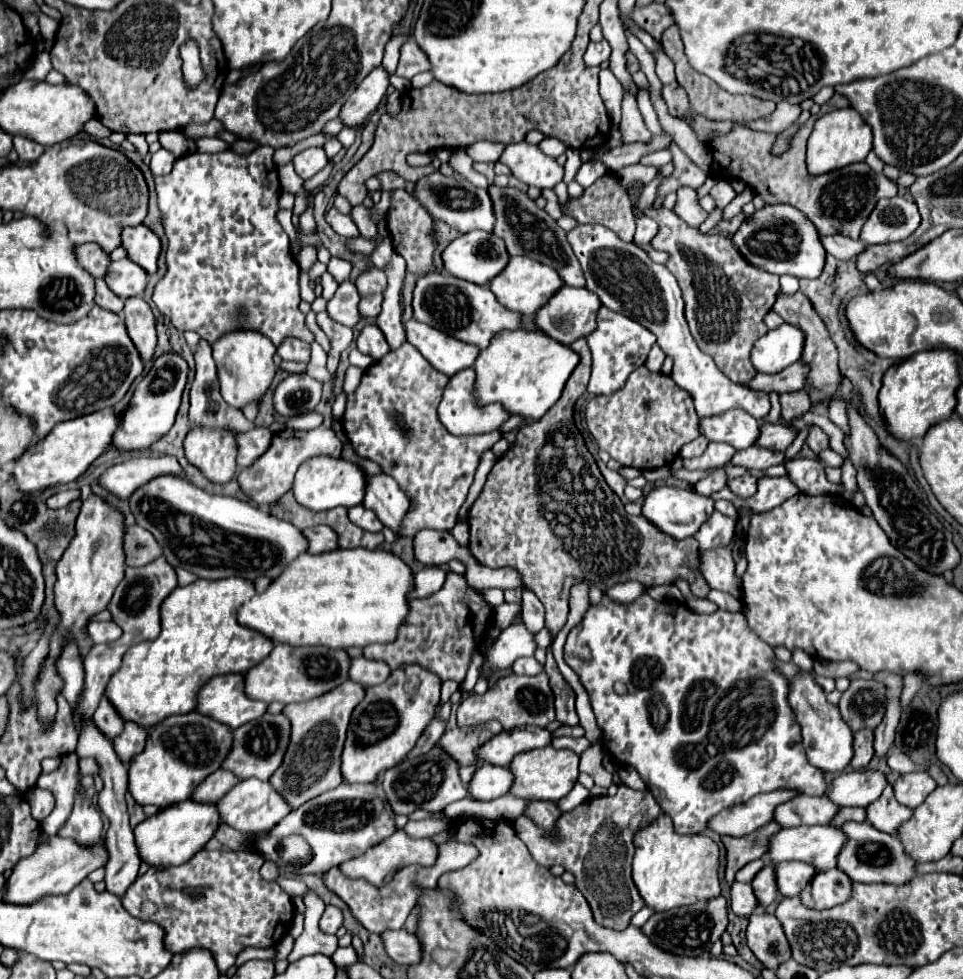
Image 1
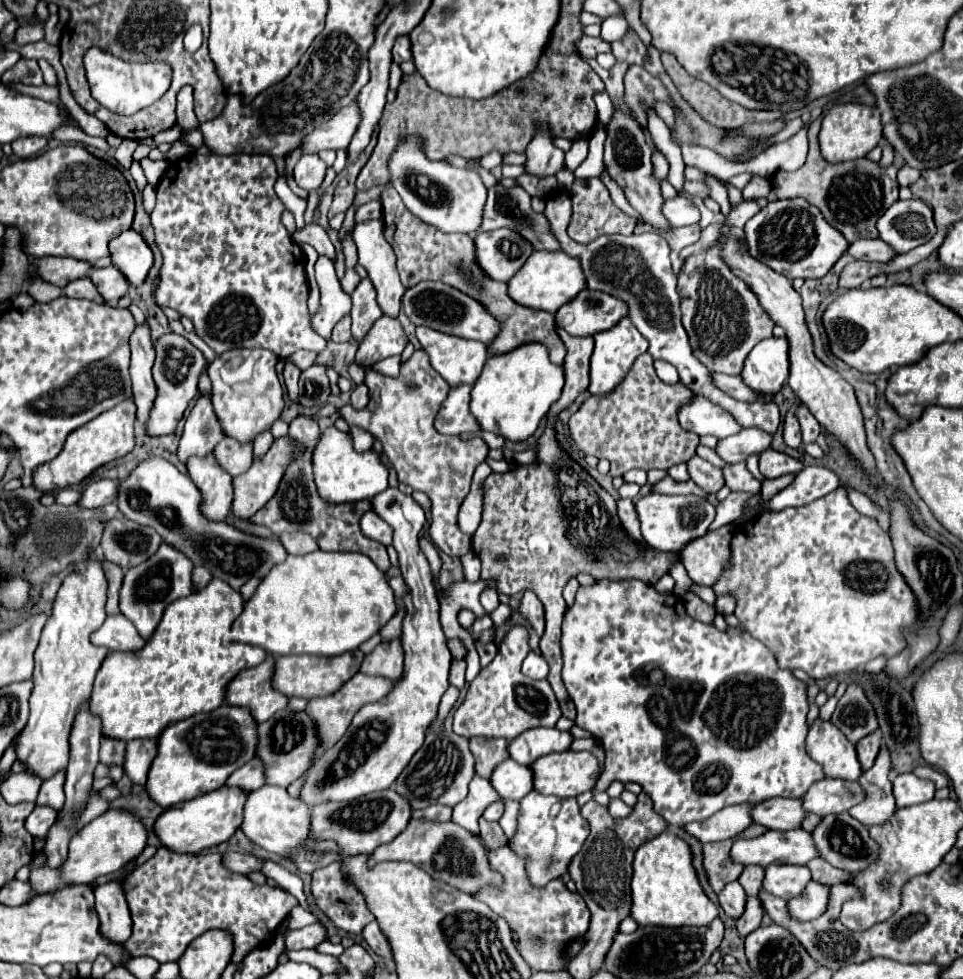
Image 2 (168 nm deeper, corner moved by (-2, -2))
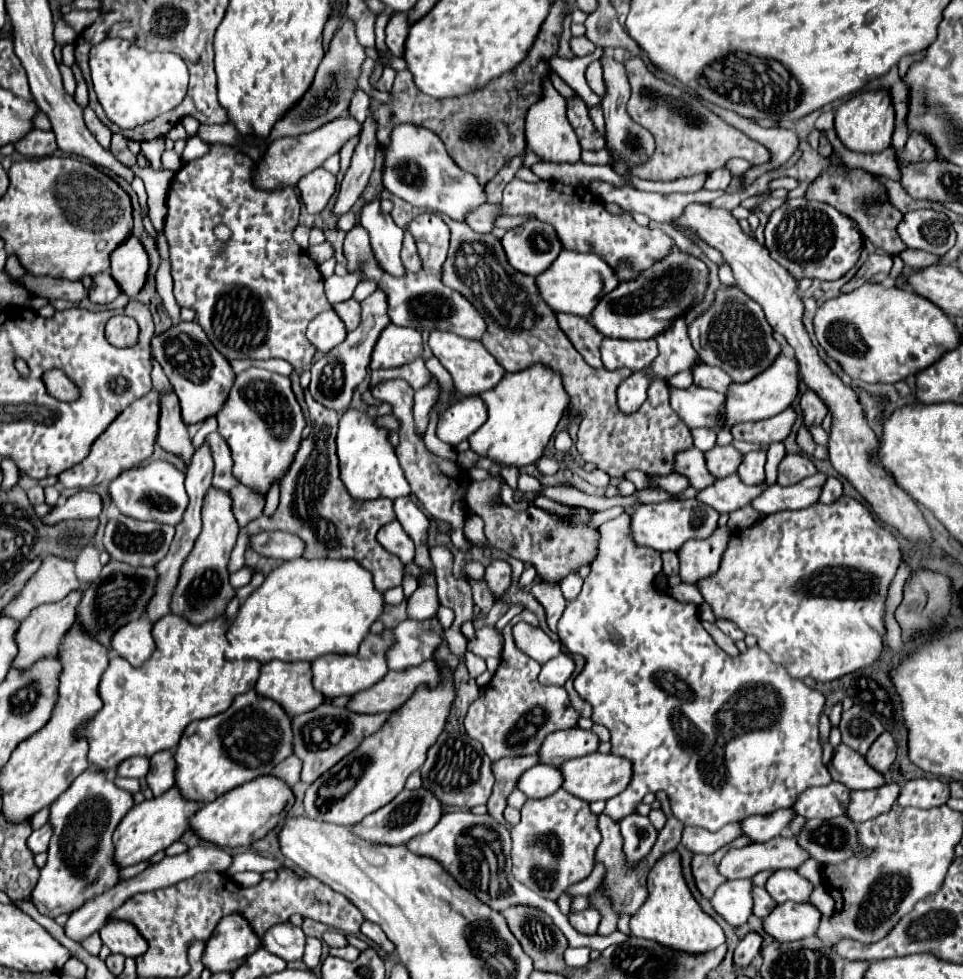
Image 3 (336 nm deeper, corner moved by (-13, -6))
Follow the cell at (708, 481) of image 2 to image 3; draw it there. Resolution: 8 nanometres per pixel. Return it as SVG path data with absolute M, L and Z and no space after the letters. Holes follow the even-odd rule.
M695 447L691 451L685 451L683 455L679 455L679 459L675 463L675 471L679 471L681 475L687 475L691 481L691 487L695 487L695 489L709 487L717 481L715 477L711 477L711 473L707 469L703 451L699 451Z

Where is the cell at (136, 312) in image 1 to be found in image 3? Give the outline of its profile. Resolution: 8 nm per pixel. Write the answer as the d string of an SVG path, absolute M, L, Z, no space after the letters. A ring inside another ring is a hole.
M175 391L159 393L159 431L157 431L157 443L175 455L179 455L185 463L189 463L193 455L193 445L187 435L187 427L181 421L181 411L179 411L179 399Z

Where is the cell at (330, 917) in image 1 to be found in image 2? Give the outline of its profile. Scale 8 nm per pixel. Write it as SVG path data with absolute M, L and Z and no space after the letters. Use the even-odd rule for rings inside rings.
M312 923L304 929L298 929L298 931L290 931L286 929L284 931L286 935L286 949L292 951L292 949L316 949L316 945L320 945L324 939L326 939L326 931L320 923Z

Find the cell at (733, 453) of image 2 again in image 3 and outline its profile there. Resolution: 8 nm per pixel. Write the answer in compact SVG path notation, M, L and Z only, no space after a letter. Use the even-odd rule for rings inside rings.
M725 445L725 447L713 447L711 451L705 453L705 461L707 461L707 469L717 477L723 479L727 475L733 475L739 467L743 459L743 453L737 451L733 445Z

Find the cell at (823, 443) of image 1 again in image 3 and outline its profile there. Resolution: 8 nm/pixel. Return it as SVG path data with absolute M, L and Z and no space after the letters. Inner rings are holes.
M807 391L807 393L801 395L801 409L803 409L803 417L805 417L807 427L821 425L823 419L827 417L827 413L829 413L825 403L813 391Z

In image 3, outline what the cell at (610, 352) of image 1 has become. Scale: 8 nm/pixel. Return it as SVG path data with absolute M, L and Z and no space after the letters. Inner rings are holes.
M605 337L601 343L601 359L605 369L615 371L621 367L627 367L631 371L643 371L647 369L659 349L655 339L611 339Z

